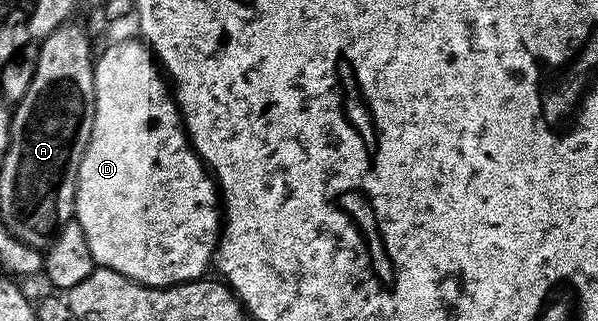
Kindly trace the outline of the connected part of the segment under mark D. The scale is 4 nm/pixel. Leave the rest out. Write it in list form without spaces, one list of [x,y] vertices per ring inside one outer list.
[[[139,39],[136,40],[120,40],[117,44],[110,45],[101,56],[99,53],[95,57],[94,126],[90,134],[90,142],[86,146],[86,150],[82,154],[82,162],[78,166],[74,219],[82,226],[82,230],[86,234],[86,242],[90,246],[92,259],[99,267],[118,270],[118,274],[126,274],[126,278],[136,280],[148,288],[168,288],[171,284],[185,284],[191,280],[201,279],[207,273],[204,271],[207,270],[208,264],[210,268],[213,263],[218,247],[218,233],[222,228],[222,212],[218,207],[218,185],[210,175],[204,161],[196,155],[196,149],[192,147],[188,139],[188,134],[184,130],[184,121],[173,93],[170,91],[165,77],[158,71],[157,61],[154,59],[149,45]]]

